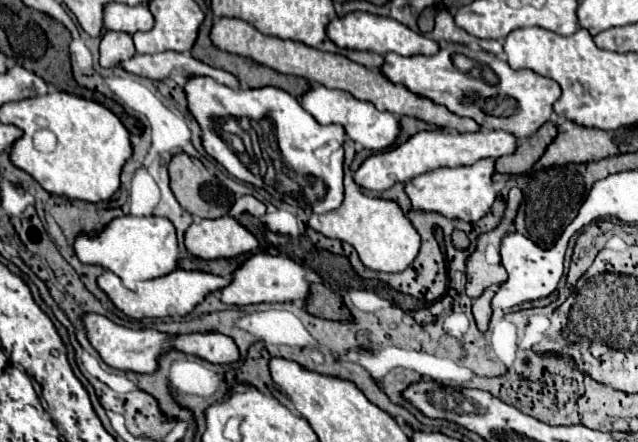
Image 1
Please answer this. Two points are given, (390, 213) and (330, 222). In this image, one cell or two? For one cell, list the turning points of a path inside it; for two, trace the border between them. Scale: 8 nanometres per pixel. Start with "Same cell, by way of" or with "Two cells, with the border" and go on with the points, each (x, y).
Same cell, by way of (372, 222)

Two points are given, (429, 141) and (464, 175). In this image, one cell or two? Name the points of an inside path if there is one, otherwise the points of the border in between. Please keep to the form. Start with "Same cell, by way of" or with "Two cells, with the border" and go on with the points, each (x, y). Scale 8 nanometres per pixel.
Two cells, with the border (403, 183), (416, 176), (438, 170), (438, 168), (455, 168), (475, 164), (481, 159), (495, 159)

